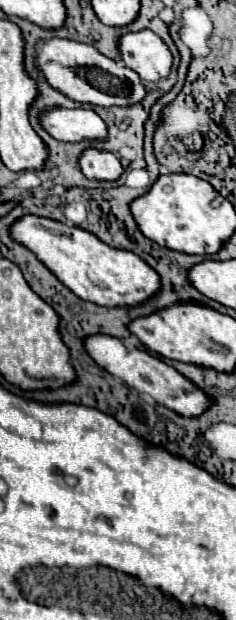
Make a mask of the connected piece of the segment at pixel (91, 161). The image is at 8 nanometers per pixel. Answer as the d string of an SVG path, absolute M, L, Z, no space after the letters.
M97 148L83 150L79 156L79 166L87 178L95 180L117 180L123 172L123 166L115 154Z

